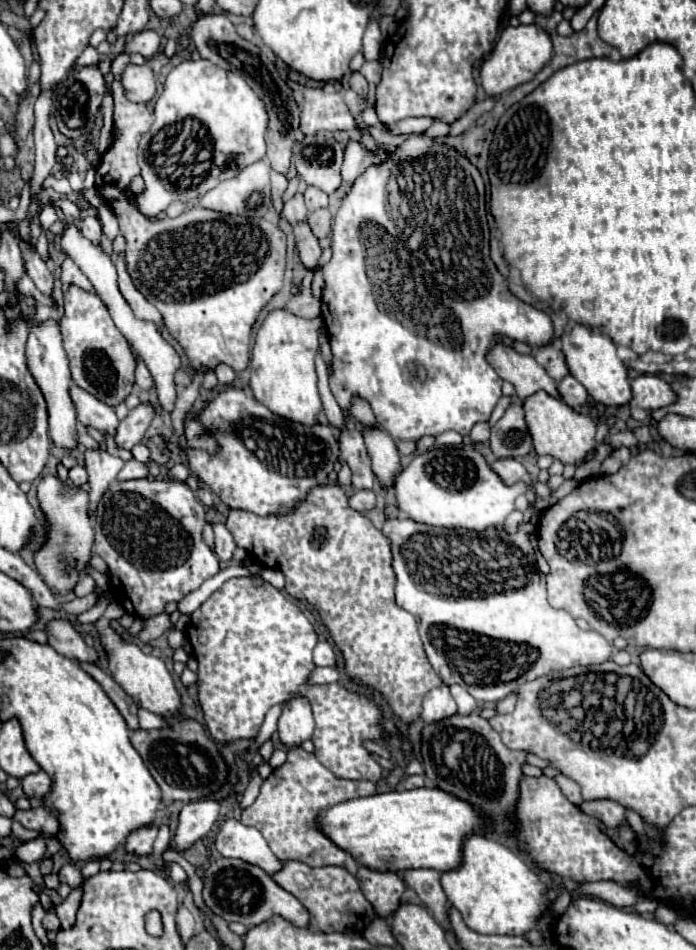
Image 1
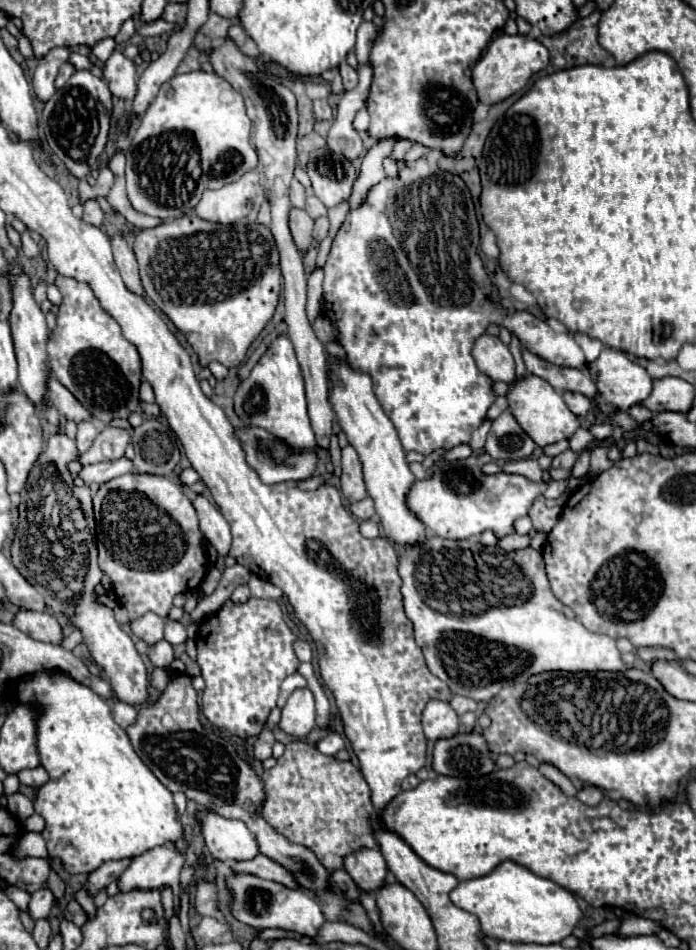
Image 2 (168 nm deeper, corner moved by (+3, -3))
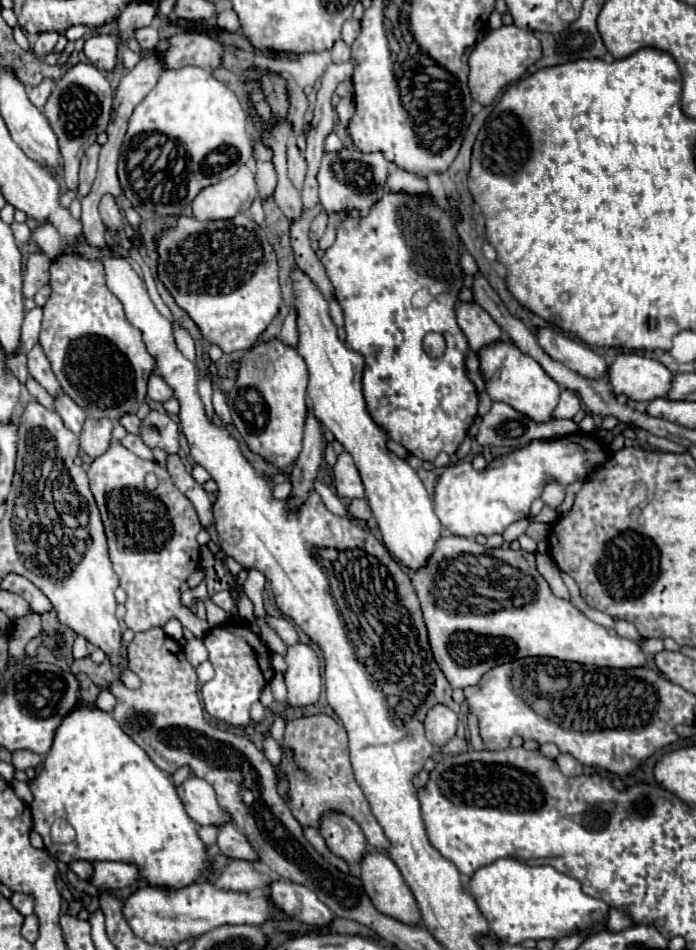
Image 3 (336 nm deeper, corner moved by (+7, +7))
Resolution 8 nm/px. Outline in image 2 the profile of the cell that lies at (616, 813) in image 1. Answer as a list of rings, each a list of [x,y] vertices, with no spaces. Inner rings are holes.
[[[587,785],[587,787],[583,787],[583,789],[577,791],[577,797],[579,797],[579,801],[583,801],[585,805],[597,805],[597,803],[603,799],[603,793],[601,793],[601,789],[597,789],[597,787],[593,787],[593,785]]]

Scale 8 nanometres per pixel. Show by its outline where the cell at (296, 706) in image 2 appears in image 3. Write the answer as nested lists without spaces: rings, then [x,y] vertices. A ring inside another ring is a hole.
[[[303,643],[289,647],[285,657],[289,669],[285,673],[287,701],[291,707],[315,705],[321,693],[321,673],[317,653]]]

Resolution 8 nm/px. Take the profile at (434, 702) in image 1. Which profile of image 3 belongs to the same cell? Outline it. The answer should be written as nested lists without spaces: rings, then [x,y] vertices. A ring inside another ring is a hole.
[[[437,703],[435,707],[431,707],[431,711],[427,711],[423,725],[425,725],[427,739],[433,745],[441,747],[441,745],[445,745],[455,735],[457,715],[449,707]]]

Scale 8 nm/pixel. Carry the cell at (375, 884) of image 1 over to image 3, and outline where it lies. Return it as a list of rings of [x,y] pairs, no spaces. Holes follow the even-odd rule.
[[[325,813],[319,833],[329,849],[347,863],[361,863],[363,855],[367,855],[367,839],[361,827],[347,815]]]

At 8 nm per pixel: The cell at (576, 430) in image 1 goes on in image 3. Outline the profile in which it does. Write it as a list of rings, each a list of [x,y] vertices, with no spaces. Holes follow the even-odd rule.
[[[495,341],[481,349],[479,361],[481,361],[481,371],[487,383],[487,393],[493,401],[503,401],[515,407],[515,411],[523,411],[523,415],[527,415],[529,419],[535,419],[535,423],[547,423],[553,419],[553,411],[559,403],[561,389],[541,369],[541,365],[535,359],[521,353],[509,341]]]

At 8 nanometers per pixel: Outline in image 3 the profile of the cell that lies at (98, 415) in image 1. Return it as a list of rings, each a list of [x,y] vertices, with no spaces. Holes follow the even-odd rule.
[[[37,343],[29,353],[27,353],[27,367],[29,367],[29,375],[47,389],[49,395],[63,395],[63,389],[59,387],[59,381],[55,379],[53,371],[51,371],[51,363],[43,353],[43,347]]]

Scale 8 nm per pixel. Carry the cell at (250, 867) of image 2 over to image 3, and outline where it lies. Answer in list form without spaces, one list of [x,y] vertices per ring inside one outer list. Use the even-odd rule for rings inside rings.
[[[225,823],[223,827],[219,827],[217,845],[221,853],[231,859],[241,859],[241,861],[251,861],[251,863],[259,859],[251,843],[247,843],[247,837],[241,831],[237,831],[233,823]]]

